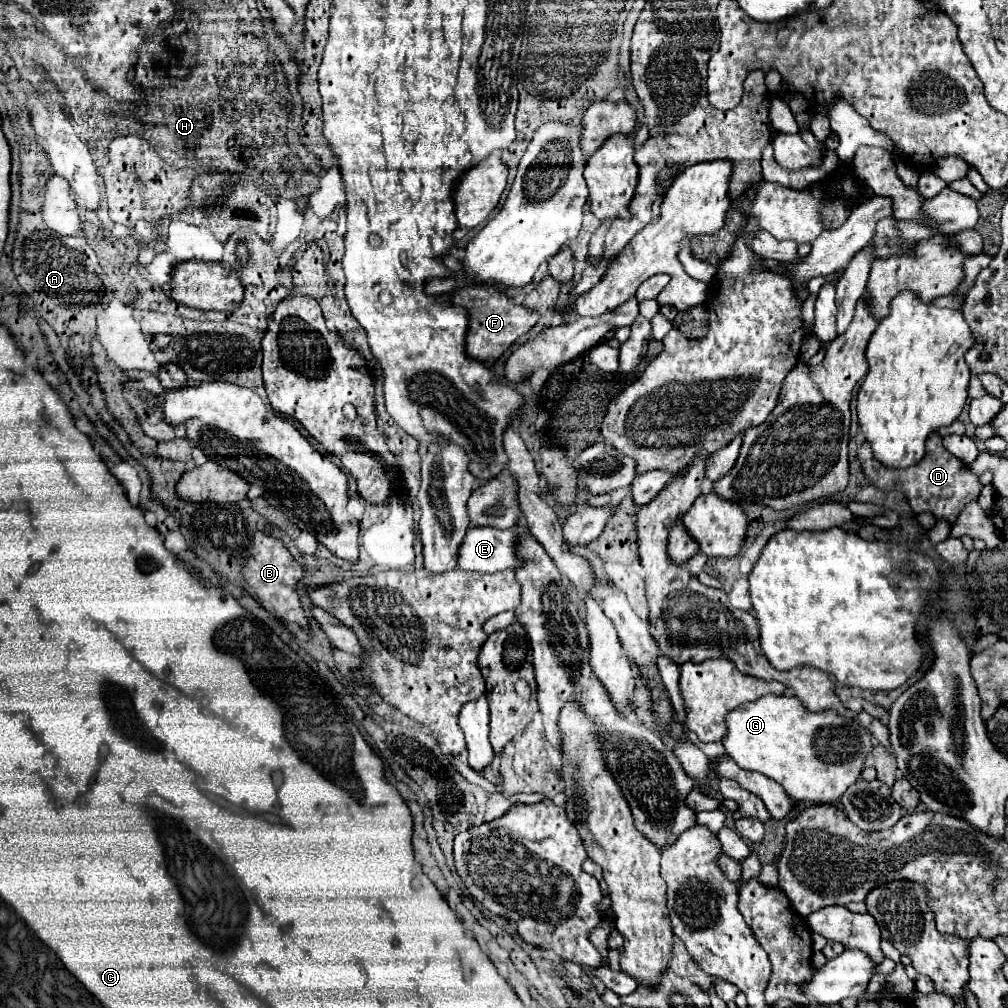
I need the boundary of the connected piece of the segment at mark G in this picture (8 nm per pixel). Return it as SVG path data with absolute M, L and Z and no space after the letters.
M764 695L758 701L744 703L726 715L726 735L722 745L726 753L746 771L756 771L774 779L784 787L788 797L796 803L814 801L814 803L834 803L844 795L844 791L860 779L862 763L872 747L870 735L860 727L860 723L844 721L844 717L828 713L810 713L800 705L792 695Z

